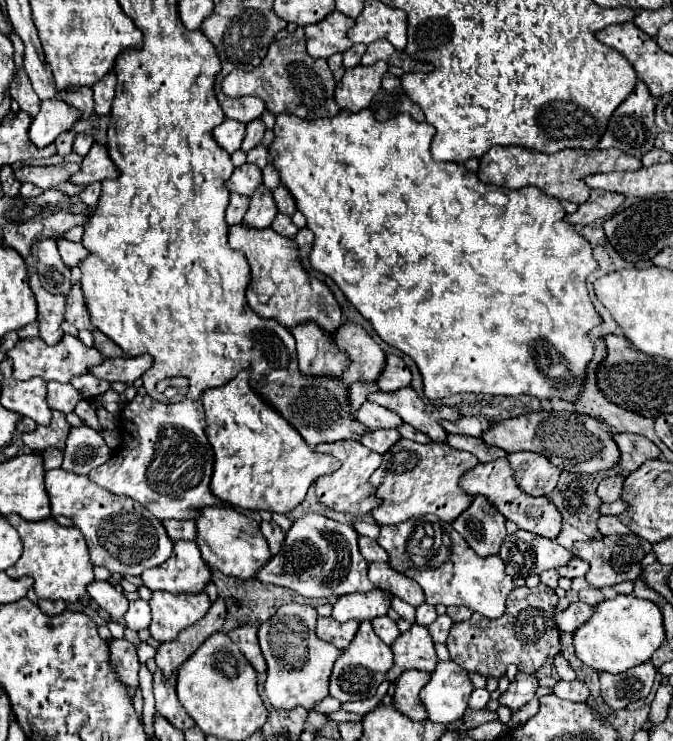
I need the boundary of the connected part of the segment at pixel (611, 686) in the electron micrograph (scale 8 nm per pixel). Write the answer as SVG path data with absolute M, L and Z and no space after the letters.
M650 661L638 667L632 667L630 671L624 671L622 675L600 673L602 699L612 709L624 709L628 703L648 697L654 685L654 677L656 677L656 669Z

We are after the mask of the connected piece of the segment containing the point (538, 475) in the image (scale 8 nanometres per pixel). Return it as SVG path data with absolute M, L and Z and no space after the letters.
M510 453L508 461L514 469L518 487L534 497L548 495L560 477L560 469L554 467L544 455L538 453Z

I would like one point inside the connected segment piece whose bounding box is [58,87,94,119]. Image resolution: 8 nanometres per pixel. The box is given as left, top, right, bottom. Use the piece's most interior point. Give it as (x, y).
(81, 97)

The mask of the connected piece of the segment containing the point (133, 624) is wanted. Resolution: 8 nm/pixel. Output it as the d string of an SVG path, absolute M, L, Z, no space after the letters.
M142 599L132 601L130 609L124 615L124 621L126 621L126 627L132 629L132 631L146 629L150 625L150 605L148 605L148 601L142 601Z

